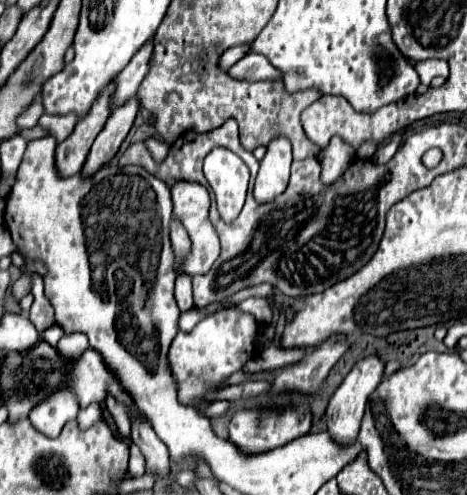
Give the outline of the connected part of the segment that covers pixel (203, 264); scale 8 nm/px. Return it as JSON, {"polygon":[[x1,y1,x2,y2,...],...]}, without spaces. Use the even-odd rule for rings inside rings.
{"polygon":[[175,181,171,185,171,197,173,197,173,215,181,217,181,223,185,225,185,229,191,237,191,243,193,243,193,249,187,255,185,263,181,265,181,271,187,273,187,275,207,273,207,269,211,269,211,265,219,257,219,239,217,239,215,229,209,223,209,217,207,217,207,213,209,213,209,193,203,185,195,183,195,181]]}

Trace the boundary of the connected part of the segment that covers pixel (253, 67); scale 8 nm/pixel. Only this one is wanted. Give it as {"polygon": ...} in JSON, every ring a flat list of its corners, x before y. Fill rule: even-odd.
{"polygon":[[245,55,227,73,235,79,245,81,263,81,263,79,283,79,283,73,277,71,263,55]]}

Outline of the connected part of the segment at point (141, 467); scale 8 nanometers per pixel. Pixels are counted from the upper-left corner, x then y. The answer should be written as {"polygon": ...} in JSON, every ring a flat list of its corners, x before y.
{"polygon":[[131,445,128,474,132,478,137,478,145,473,145,458,140,449,135,449,135,445]]}

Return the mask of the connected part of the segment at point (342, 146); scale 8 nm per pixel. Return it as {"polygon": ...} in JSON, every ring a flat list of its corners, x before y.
{"polygon":[[333,137,329,149,323,149,317,155,321,163,321,183,331,185,333,181,337,181,349,169,353,157,355,157,355,149,345,141,341,141,339,137]]}

